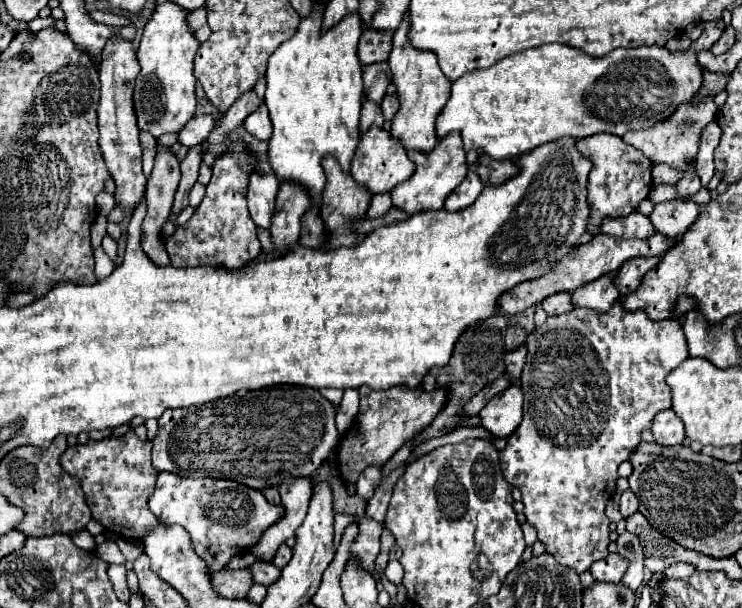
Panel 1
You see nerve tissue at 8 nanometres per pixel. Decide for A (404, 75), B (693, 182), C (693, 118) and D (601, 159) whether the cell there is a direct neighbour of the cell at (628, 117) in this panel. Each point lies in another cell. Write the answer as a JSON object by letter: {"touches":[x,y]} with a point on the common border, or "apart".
{"A":{"touches":[441,111]},"B":"apart","C":{"touches":[657,121]},"D":{"touches":[601,132]}}

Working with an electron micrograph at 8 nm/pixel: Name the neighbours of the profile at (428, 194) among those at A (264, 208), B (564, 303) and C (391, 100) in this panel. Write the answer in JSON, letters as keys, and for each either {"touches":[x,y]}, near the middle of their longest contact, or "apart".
{"A":"apart","B":"apart","C":"apart"}

